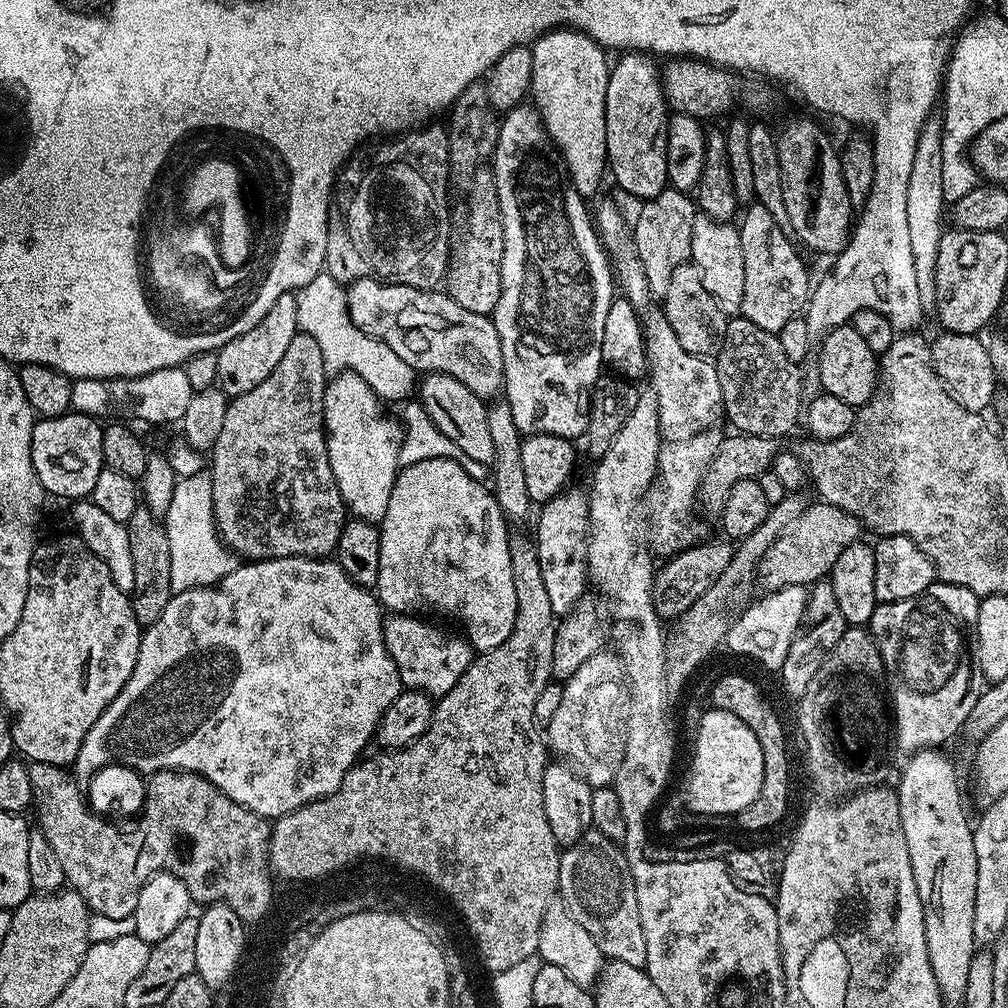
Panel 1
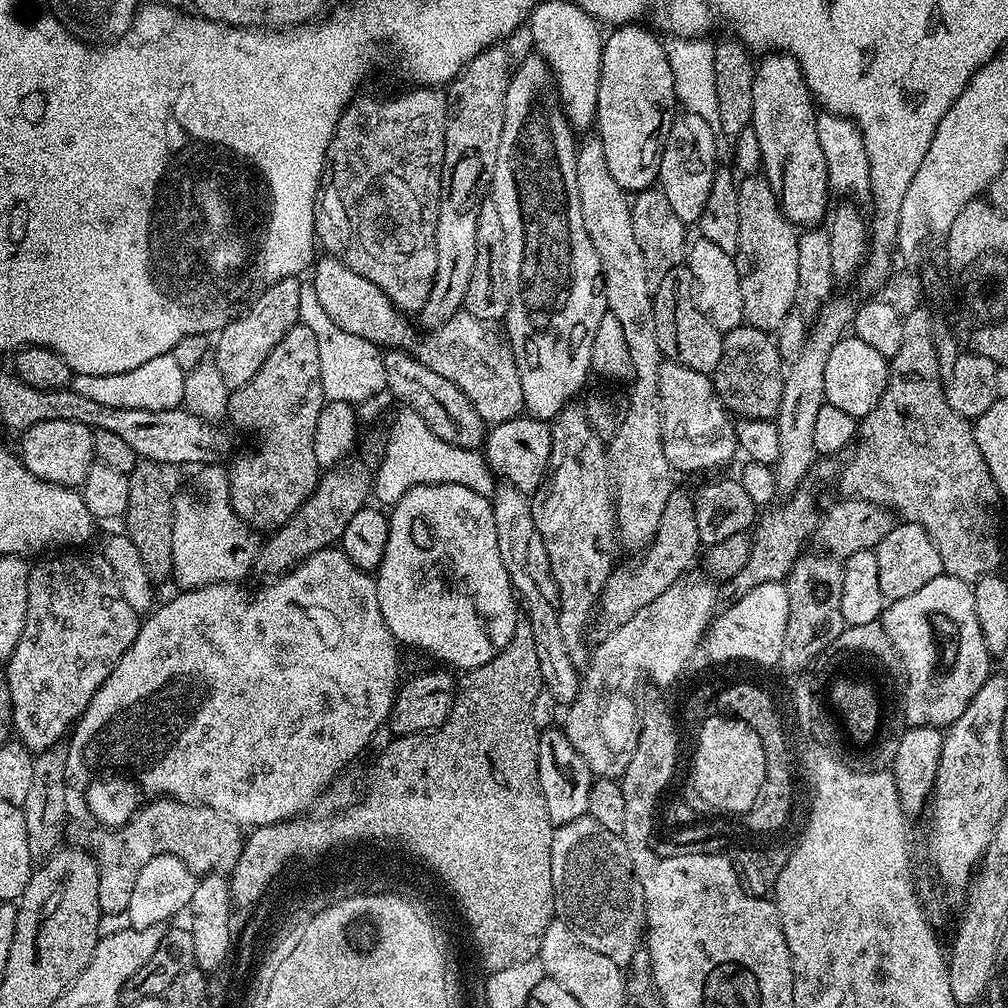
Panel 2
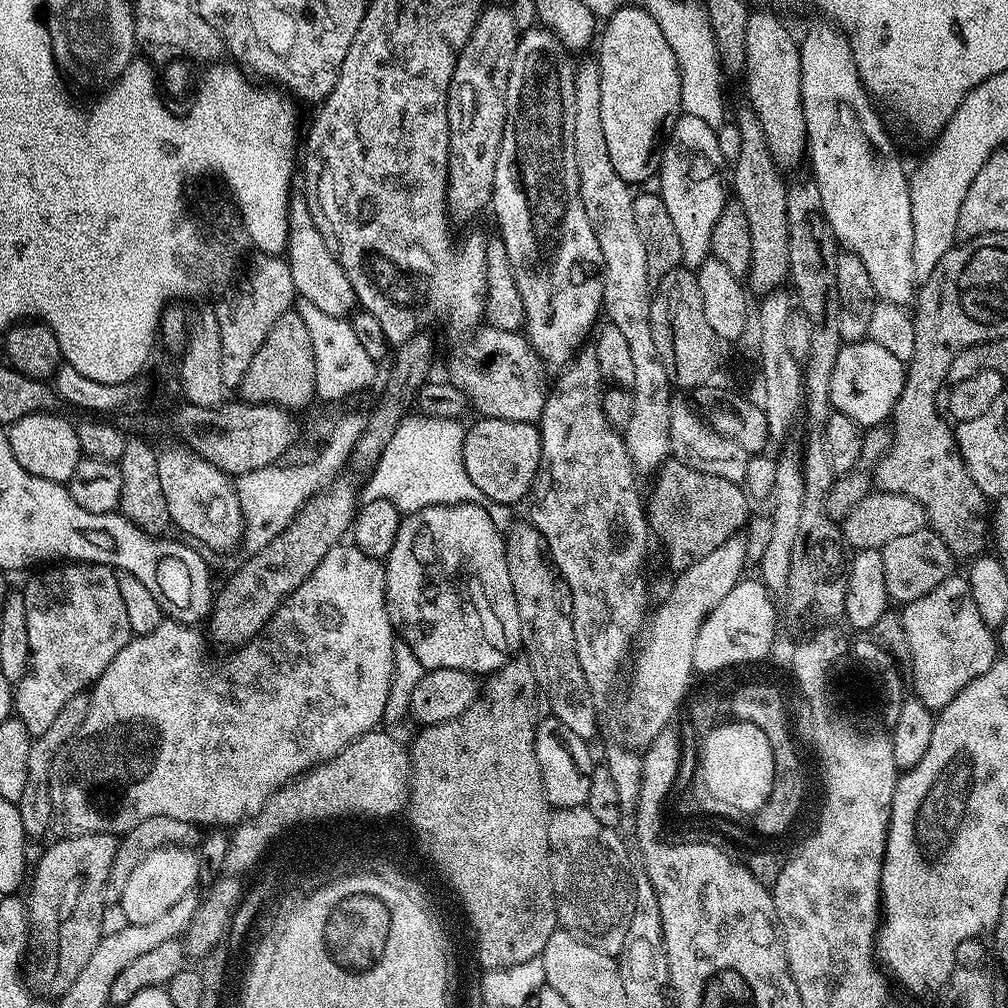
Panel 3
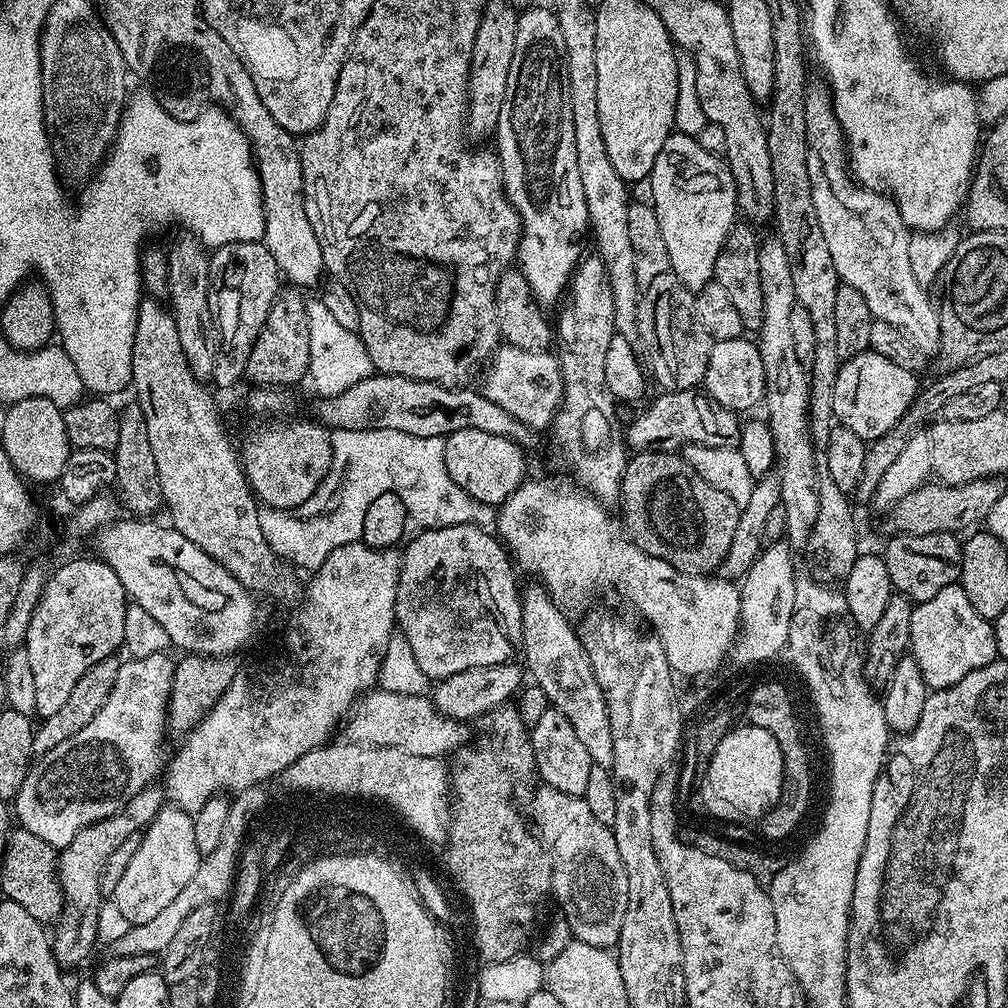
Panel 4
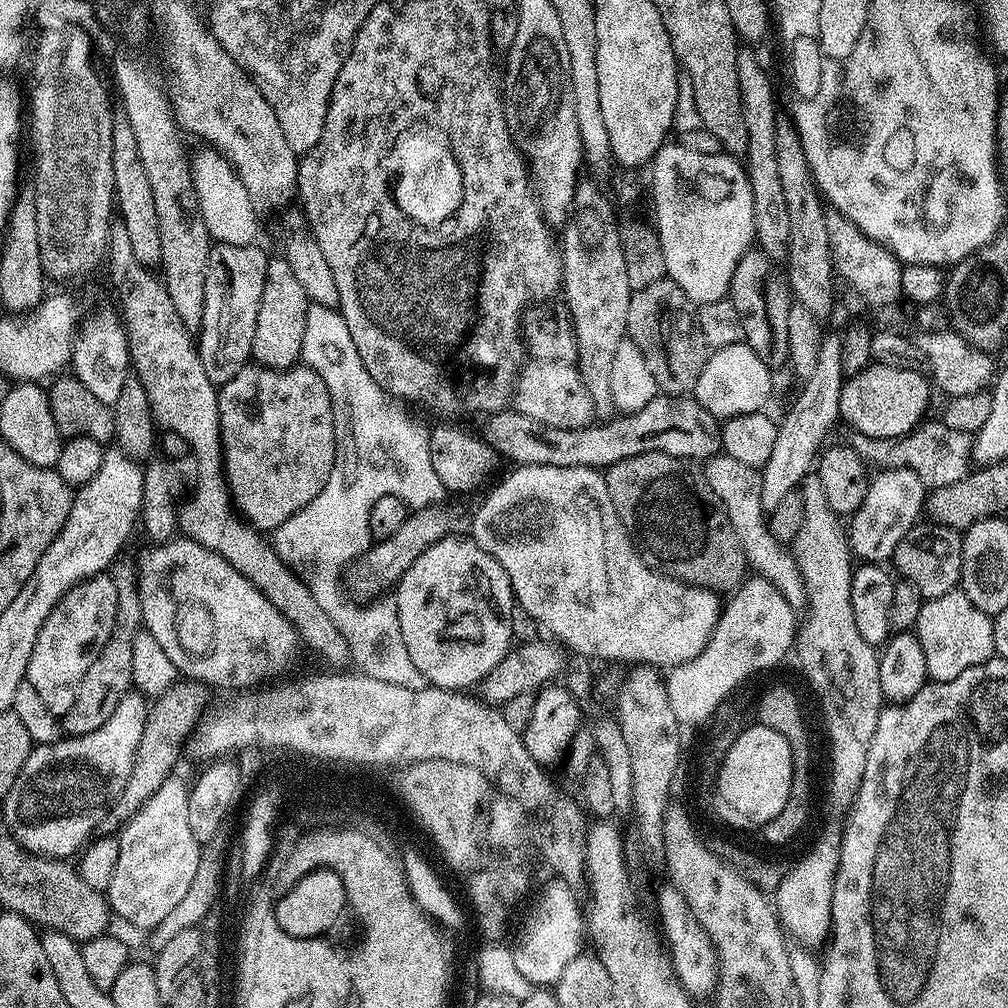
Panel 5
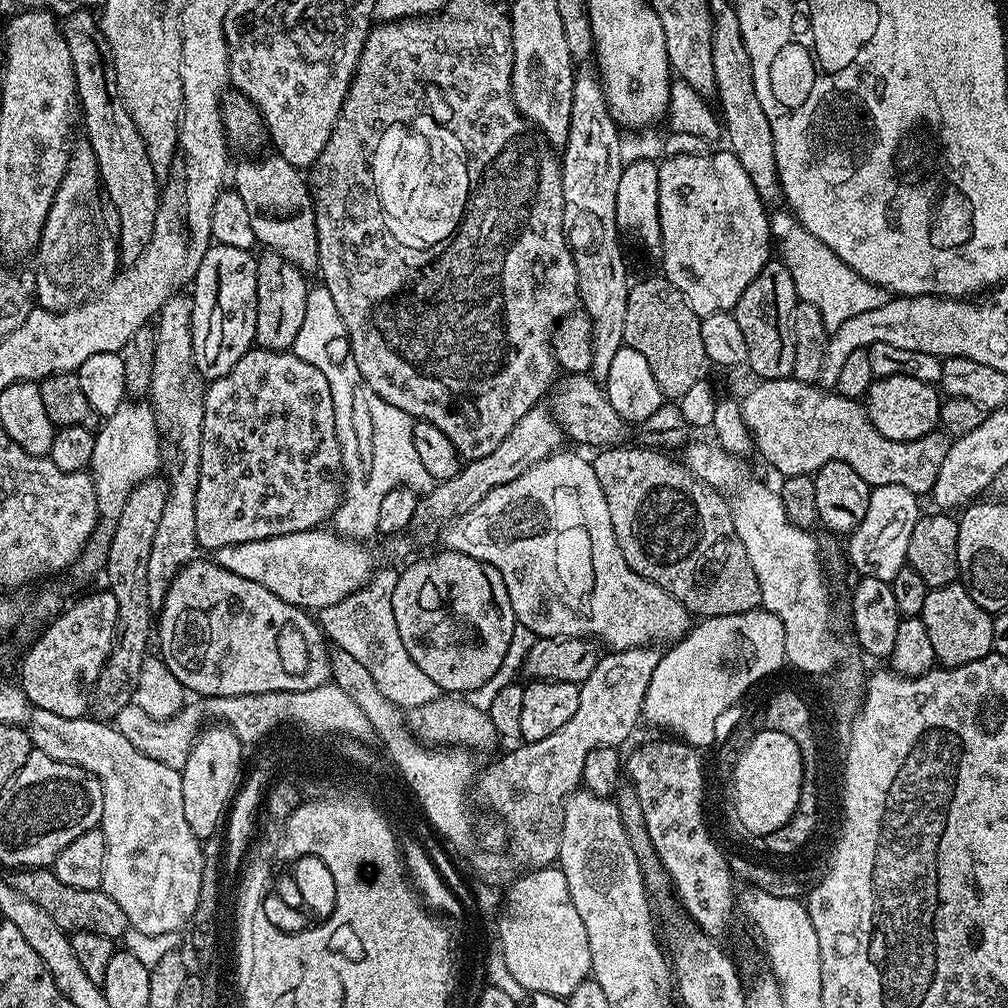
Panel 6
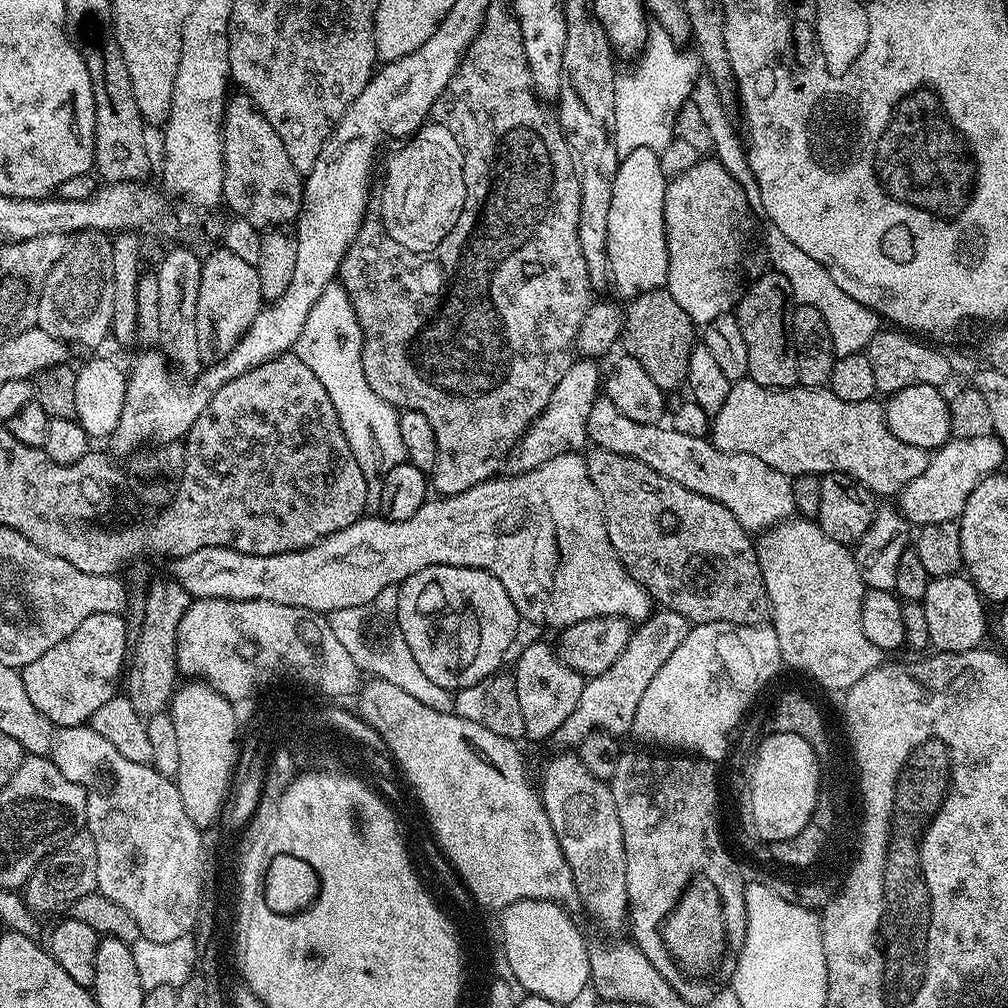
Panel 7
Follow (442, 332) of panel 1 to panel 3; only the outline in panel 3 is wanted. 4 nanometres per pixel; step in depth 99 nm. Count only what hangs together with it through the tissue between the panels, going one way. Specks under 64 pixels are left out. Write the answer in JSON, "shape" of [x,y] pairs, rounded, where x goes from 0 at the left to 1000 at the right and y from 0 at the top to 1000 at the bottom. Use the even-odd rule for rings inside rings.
{"shape":[[[294,189],[289,191],[286,200],[284,257],[288,264],[288,276],[292,276],[294,293],[298,298],[312,300],[315,308],[320,308],[328,313],[344,314],[354,305],[351,284],[347,284],[347,276],[343,276],[336,258],[333,257],[332,249],[327,245],[322,231],[318,229],[314,219],[308,212],[306,194]],[[477,323],[453,341],[444,357],[443,376],[458,387],[477,414],[523,421],[535,418],[545,386],[542,381],[540,385],[541,362],[524,342],[523,332]]]}

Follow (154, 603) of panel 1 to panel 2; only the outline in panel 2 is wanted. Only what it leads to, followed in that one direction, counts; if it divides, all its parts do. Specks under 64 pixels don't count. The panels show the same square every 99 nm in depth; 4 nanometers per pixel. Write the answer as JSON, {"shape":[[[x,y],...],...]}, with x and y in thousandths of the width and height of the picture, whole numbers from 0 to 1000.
{"shape":[[[136,457],[127,471],[128,497],[121,513],[123,530],[127,532],[144,559],[145,567],[153,577],[159,577],[171,569],[171,522],[173,512],[172,493],[168,489],[160,470],[160,463],[147,457]]]}

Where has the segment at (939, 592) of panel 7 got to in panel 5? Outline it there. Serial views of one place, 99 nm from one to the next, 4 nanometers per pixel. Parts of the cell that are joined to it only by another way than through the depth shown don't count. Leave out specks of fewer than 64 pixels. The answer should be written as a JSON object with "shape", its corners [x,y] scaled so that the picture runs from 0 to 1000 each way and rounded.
{"shape":[[[951,585],[939,587],[926,595],[917,595],[909,615],[907,626],[911,637],[915,637],[915,646],[919,649],[919,665],[922,672],[928,677],[942,677],[954,669],[954,665],[962,665],[966,661],[976,659],[985,654],[988,642],[986,641],[985,612],[980,611],[958,589]]]}

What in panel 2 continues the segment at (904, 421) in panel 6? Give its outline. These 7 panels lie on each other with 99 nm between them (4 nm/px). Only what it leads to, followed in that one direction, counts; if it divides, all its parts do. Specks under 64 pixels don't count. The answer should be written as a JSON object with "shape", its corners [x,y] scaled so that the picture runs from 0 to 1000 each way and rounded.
{"shape":[[[848,331],[838,332],[829,338],[823,351],[817,355],[815,380],[817,382],[817,396],[823,403],[831,403],[838,411],[855,415],[871,403],[871,395],[881,382],[882,358],[867,343],[859,343]]]}

